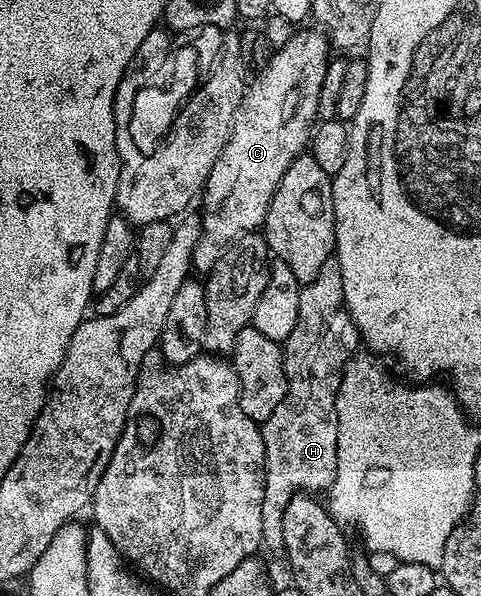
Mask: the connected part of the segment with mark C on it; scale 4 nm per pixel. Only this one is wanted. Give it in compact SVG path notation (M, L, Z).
M300 29L289 40L289 44L285 44L285 48L274 51L266 68L256 73L243 91L243 99L231 121L231 135L227 138L217 164L213 164L207 177L206 187L201 194L203 236L195 249L193 266L196 271L211 271L215 267L215 262L223 255L224 248L230 246L243 234L258 231L262 227L263 219L269 212L269 204L289 164L293 164L293 160L308 149L309 135L317 118L321 80L325 80L325 68L333 54L326 33L322 29L314 29Z

